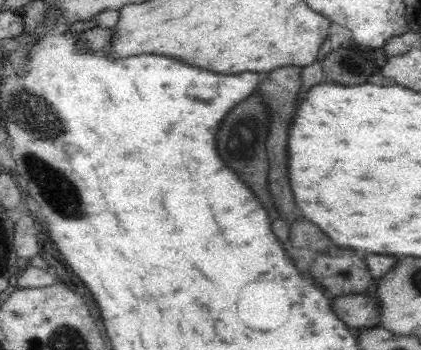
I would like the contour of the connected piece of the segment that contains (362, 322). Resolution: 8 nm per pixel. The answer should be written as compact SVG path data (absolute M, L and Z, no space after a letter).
M362 294L339 296L331 301L331 308L349 328L377 327L380 324L376 298L367 298Z

